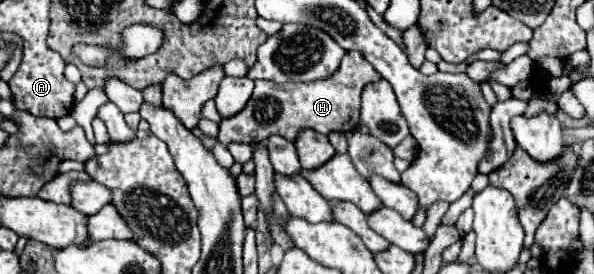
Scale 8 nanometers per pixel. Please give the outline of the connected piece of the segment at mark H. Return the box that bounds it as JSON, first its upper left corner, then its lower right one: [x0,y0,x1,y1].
[217,50,379,144]

